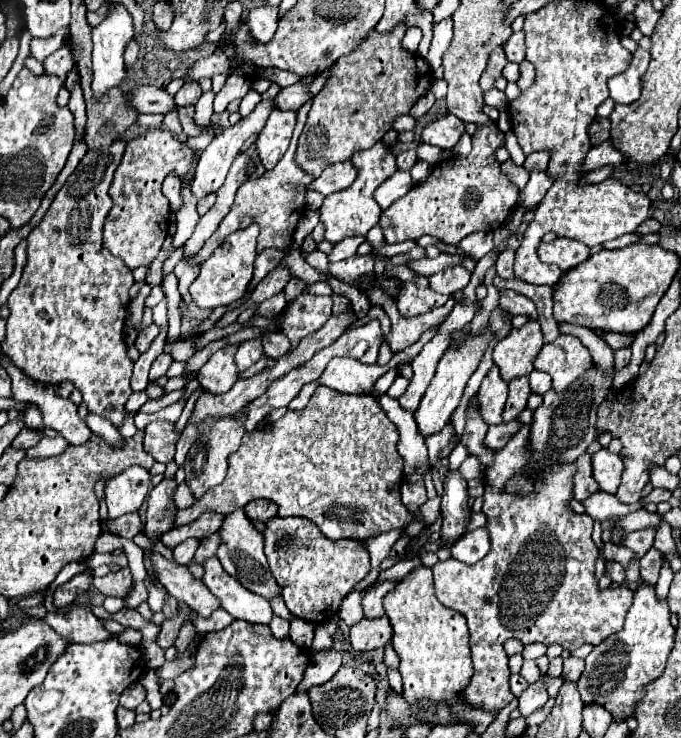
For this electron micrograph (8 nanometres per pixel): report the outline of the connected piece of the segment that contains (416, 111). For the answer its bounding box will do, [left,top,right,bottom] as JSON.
[410,91,436,119]

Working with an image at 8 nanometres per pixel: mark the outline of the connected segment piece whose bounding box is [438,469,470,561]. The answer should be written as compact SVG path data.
M448 469L444 479L444 497L441 500L442 512L442 537L446 537L450 543L438 551L438 559L444 561L444 557L450 557L450 549L454 541L464 535L464 527L468 525L470 509L466 507L466 481L460 475L460 471Z

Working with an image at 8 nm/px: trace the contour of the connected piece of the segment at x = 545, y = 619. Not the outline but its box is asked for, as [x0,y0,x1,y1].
[434,423,634,711]

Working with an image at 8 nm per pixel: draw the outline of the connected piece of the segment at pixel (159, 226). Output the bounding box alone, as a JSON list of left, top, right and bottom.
[102,129,196,269]

